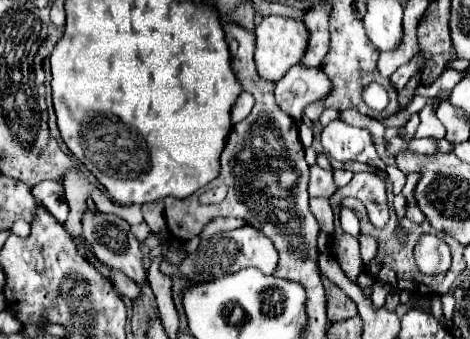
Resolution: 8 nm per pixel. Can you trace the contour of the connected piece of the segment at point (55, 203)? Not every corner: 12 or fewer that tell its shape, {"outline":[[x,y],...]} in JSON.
{"outline":[[42,181],[32,193],[60,221],[70,207],[58,181]]}

